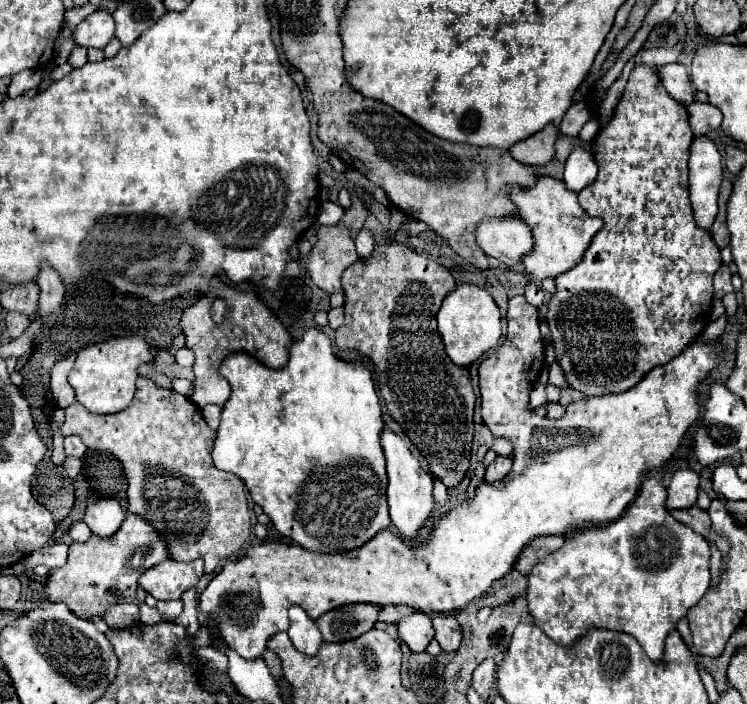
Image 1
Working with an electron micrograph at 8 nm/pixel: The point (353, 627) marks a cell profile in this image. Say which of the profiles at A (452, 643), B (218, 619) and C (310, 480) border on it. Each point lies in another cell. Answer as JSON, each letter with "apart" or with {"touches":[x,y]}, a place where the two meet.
{"A":"apart","B":{"touches":[349,604]},"C":"apart"}

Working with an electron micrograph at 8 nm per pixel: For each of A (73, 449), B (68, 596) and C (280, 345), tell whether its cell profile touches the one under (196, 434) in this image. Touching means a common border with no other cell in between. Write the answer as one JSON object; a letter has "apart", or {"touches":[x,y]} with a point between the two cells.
{"A":{"touches":[80,438]},"B":{"touches":[157,531]},"C":{"touches":[194,403]}}

